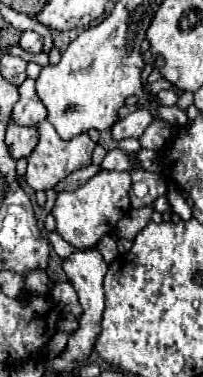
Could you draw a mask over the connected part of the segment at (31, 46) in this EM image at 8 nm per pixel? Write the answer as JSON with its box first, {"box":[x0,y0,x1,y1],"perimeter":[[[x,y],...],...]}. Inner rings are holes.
{"box":[21,30,43,54],"perimeter":[[[25,30],[23,34],[21,34],[21,48],[25,50],[25,52],[29,52],[29,54],[39,54],[41,52],[41,48],[43,48],[43,38],[37,34],[37,32],[33,32],[33,30]]]}

